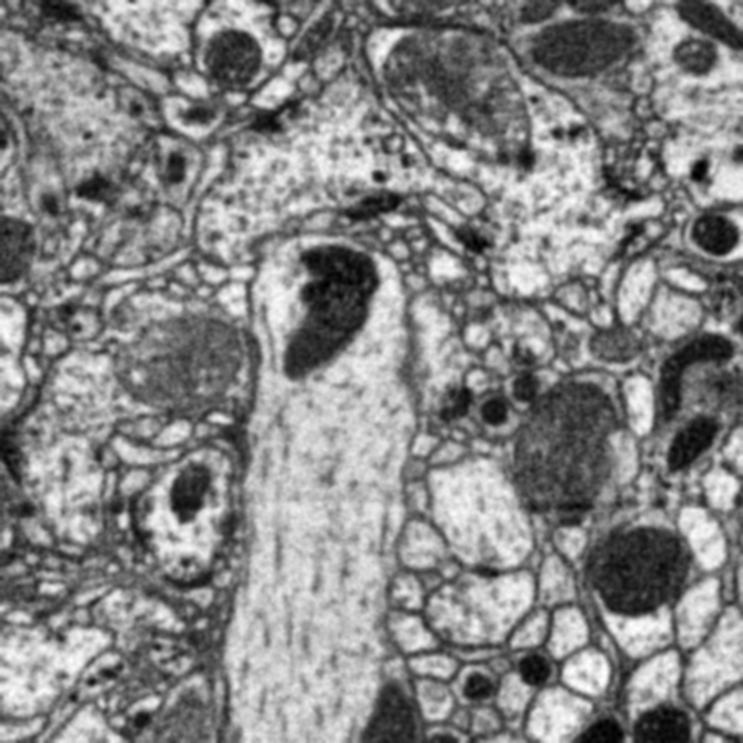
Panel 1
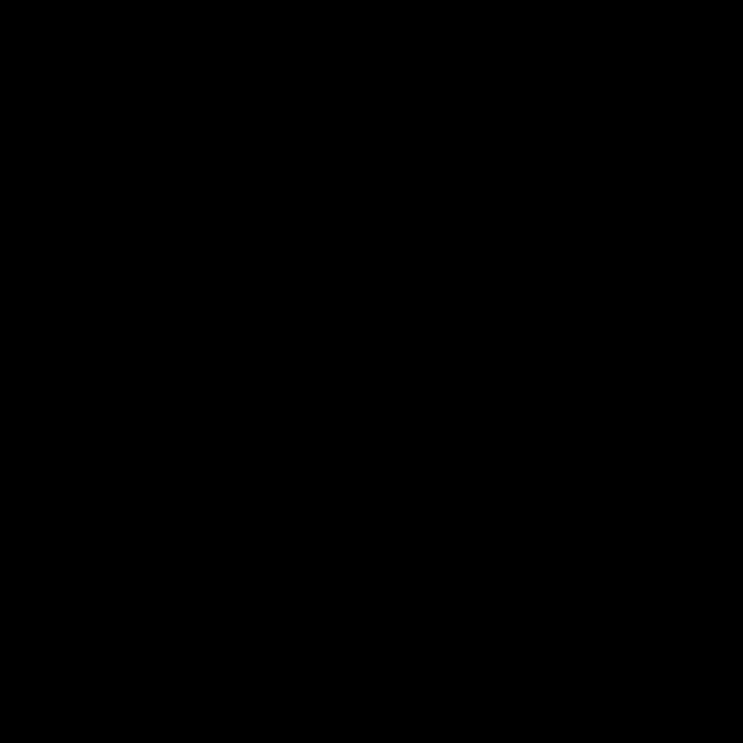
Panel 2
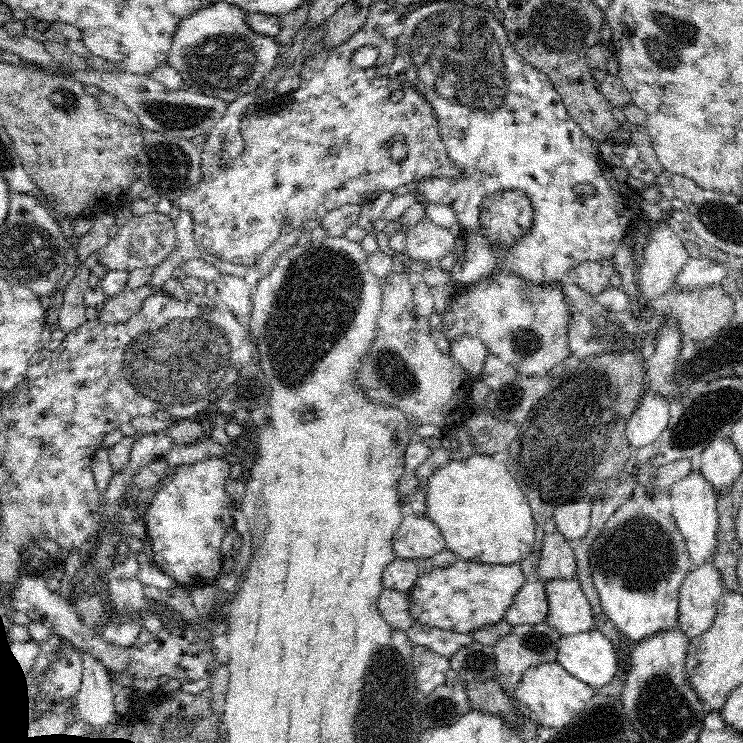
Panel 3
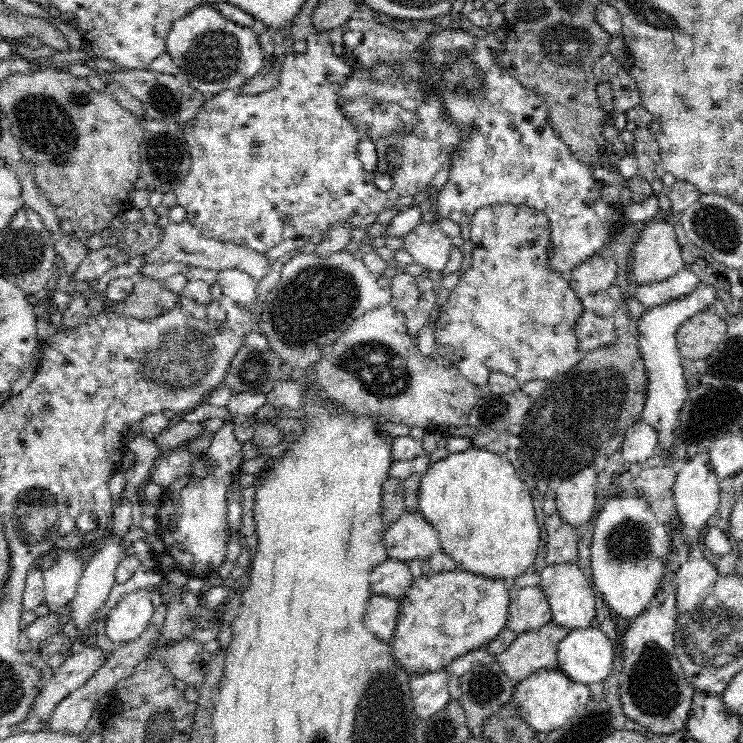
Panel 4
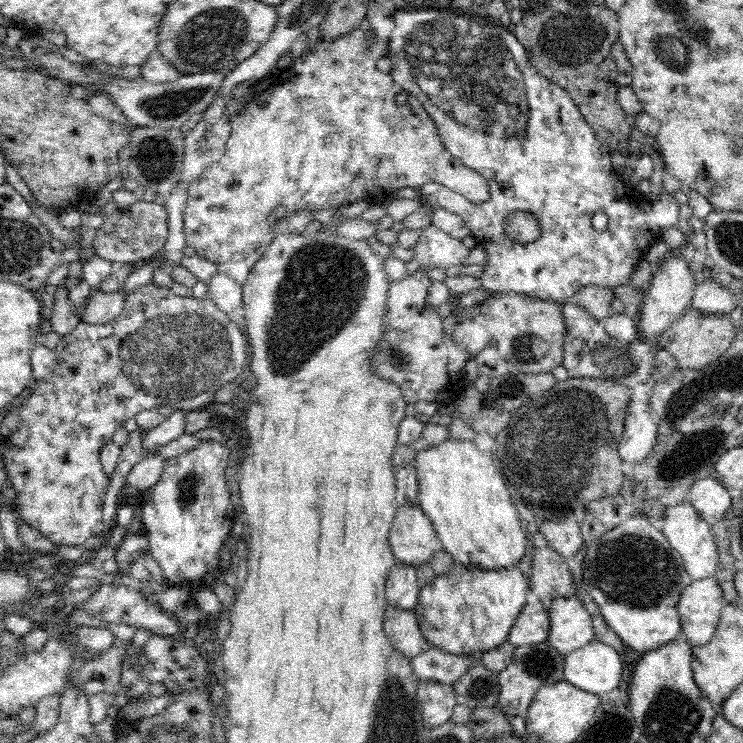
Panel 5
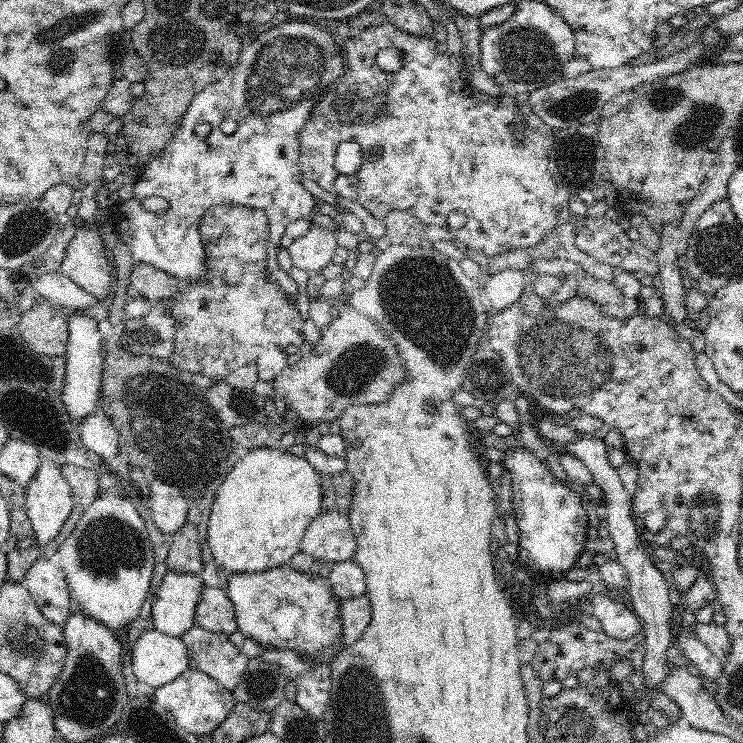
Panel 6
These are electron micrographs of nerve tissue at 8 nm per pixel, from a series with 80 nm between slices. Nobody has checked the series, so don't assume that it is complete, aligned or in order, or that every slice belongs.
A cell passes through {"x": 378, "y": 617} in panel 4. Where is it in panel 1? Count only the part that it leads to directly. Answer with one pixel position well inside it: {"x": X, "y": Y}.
{"x": 408, "y": 630}

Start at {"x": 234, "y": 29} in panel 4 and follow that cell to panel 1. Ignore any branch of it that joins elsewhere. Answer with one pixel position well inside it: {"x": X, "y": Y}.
{"x": 237, "y": 47}

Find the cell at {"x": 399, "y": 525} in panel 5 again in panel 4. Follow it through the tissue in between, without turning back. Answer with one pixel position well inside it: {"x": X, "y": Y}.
{"x": 411, "y": 537}

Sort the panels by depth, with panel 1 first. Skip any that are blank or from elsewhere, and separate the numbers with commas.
1, 5, 3, 6, 4

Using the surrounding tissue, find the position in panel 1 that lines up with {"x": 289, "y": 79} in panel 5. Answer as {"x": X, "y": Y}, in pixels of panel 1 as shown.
{"x": 294, "y": 111}

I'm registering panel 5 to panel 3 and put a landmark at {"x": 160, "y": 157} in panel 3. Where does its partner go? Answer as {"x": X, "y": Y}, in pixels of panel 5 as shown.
{"x": 146, "y": 149}

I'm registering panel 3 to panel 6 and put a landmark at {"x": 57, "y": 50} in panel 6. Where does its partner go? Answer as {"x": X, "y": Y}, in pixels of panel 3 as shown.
{"x": 669, "y": 43}

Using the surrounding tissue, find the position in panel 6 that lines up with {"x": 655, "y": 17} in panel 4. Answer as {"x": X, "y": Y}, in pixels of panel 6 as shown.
{"x": 87, "y": 17}

